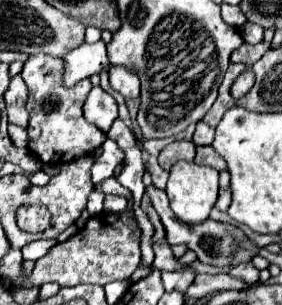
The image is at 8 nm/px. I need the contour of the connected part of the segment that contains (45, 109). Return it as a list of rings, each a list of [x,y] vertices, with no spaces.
[[[48,54],[30,56],[24,64],[22,78],[28,88],[28,112],[30,112],[28,146],[44,164],[64,164],[74,158],[92,154],[98,146],[102,146],[106,134],[100,132],[96,126],[92,126],[82,114],[82,104],[92,88],[90,80],[78,82],[74,88],[64,88],[62,60]]]

